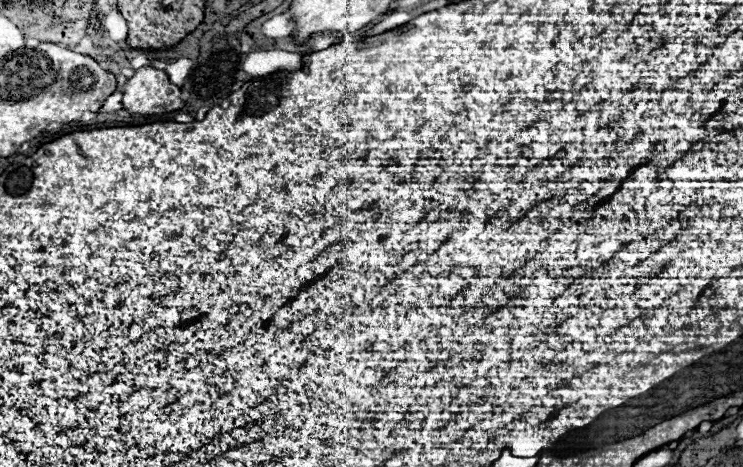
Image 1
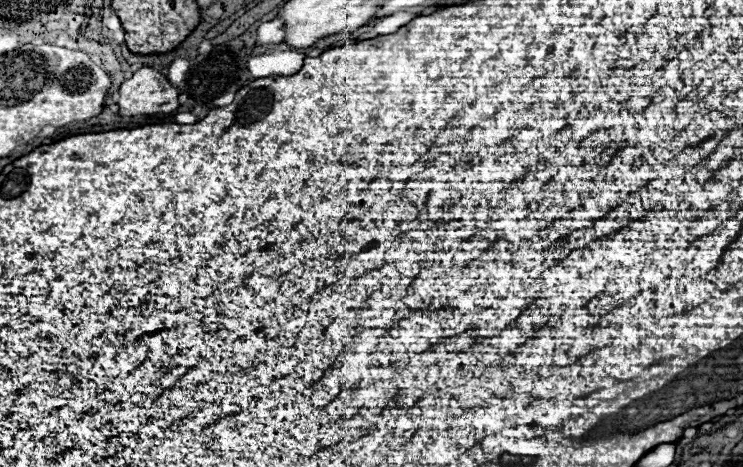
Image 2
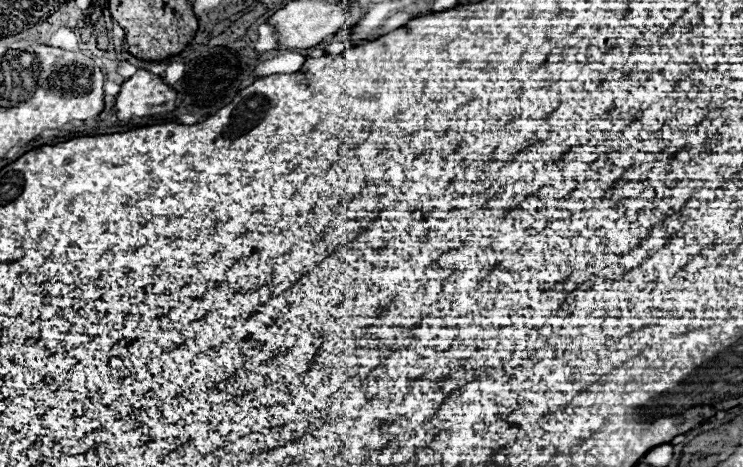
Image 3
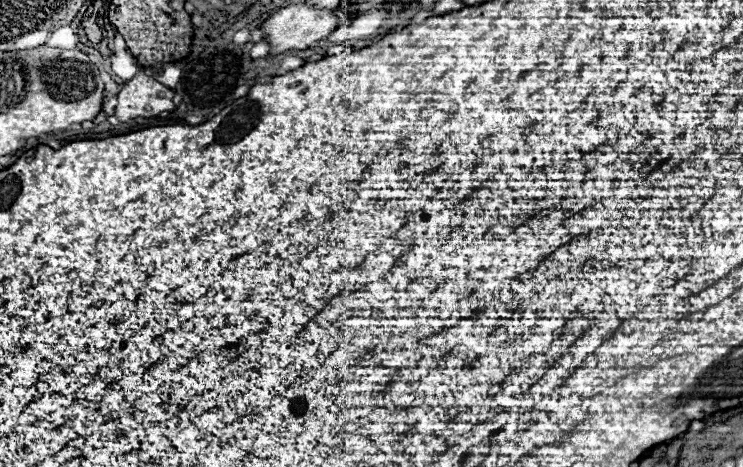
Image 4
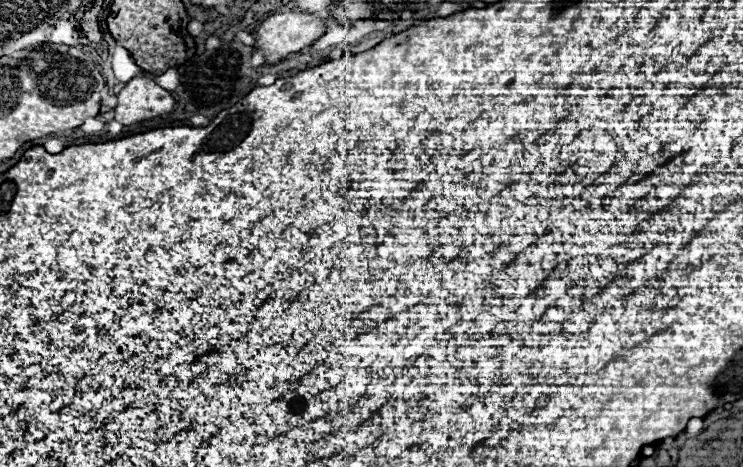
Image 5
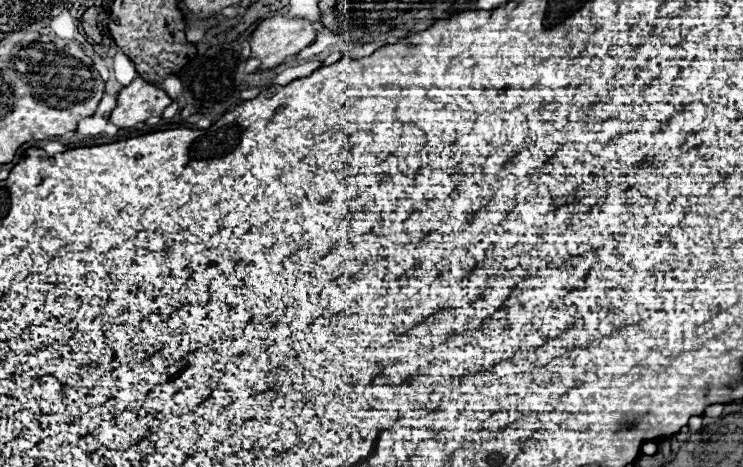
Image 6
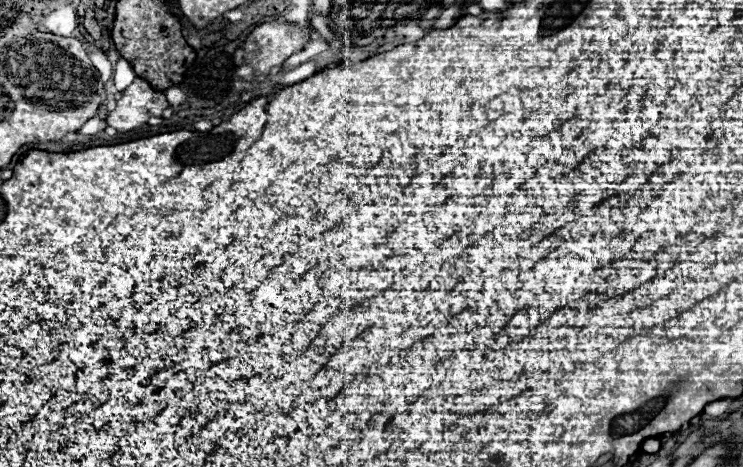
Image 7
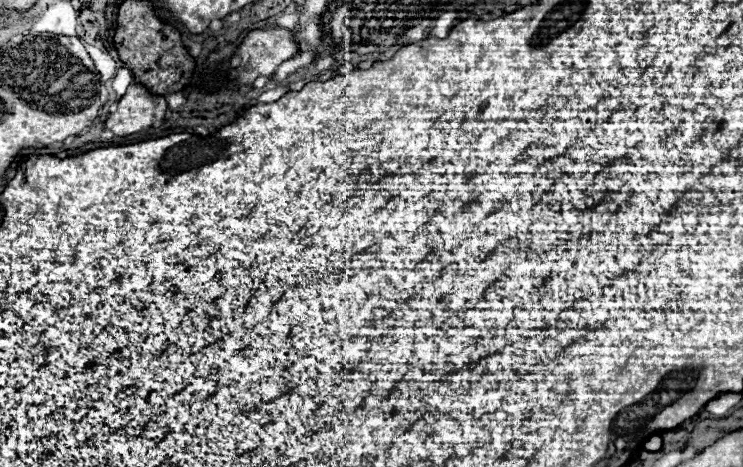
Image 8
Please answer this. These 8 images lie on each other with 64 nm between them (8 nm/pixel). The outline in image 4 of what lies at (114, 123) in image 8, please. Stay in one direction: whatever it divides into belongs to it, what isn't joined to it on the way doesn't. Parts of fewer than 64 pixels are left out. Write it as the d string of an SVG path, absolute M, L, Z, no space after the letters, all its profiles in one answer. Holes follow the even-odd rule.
M138 72L132 80L128 80L118 92L116 118L120 122L128 122L134 118L154 118L162 112L172 112L176 106L172 102L174 90L162 86L158 80Z

